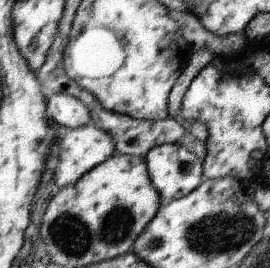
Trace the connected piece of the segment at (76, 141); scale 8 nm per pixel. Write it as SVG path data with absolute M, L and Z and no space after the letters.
M95 123L63 129L58 142L61 154L56 181L61 189L79 183L90 171L111 159L118 151L114 136Z

